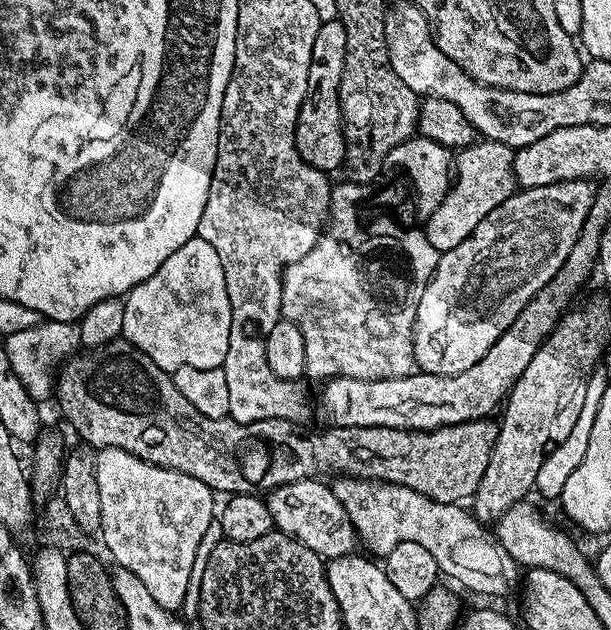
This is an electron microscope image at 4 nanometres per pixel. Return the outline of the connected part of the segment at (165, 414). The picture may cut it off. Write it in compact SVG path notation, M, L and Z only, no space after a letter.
M126 339L110 341L99 346L98 349L76 352L74 355L68 357L67 360L63 361L57 373L57 399L58 397L59 409L63 412L64 419L75 428L75 433L80 437L78 439L80 442L86 443L96 450L120 449L121 451L129 451L129 455L137 455L137 459L148 461L157 467L165 467L178 473L193 475L193 479L201 479L201 483L205 483L212 491L219 495L270 491L281 487L283 484L297 483L298 480L309 480L311 478L323 479L327 477L325 476L326 473L335 473L334 475L362 477L372 481L388 481L390 485L404 485L421 495L425 495L429 499L433 499L437 503L454 505L456 503L466 502L466 497L467 500L474 498L477 487L481 483L481 477L485 475L485 469L489 467L489 457L493 455L493 449L497 443L497 435L499 434L498 424L491 419L466 421L465 423L446 425L440 429L430 429L429 431L421 431L420 429L394 429L393 427L345 427L344 425L340 425L338 427L327 427L331 429L323 429L320 433L310 433L303 426L303 423L286 421L284 417L261 419L260 421L254 421L246 425L246 423L237 423L229 415L226 417L201 415L201 411L197 411L197 407L193 407L193 403L189 403L189 399L185 399L185 395L181 395L181 391L177 391L174 376L168 370L157 367L157 363L153 363L153 359L149 359L149 355L142 353L138 347L131 345Z

